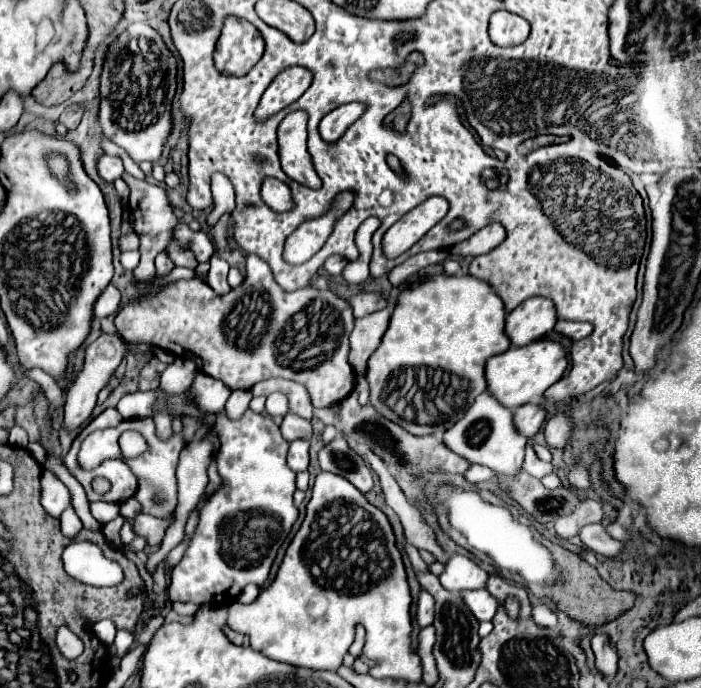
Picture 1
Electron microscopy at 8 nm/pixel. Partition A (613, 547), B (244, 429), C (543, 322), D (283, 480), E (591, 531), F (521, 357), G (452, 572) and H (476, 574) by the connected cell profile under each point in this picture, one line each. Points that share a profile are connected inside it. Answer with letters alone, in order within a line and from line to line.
A E
B D
C
F
G H

